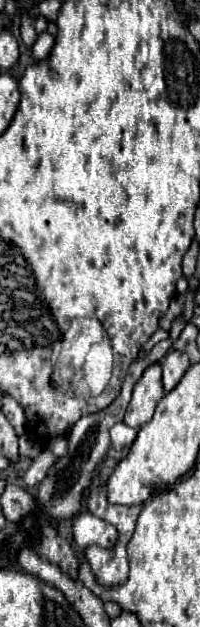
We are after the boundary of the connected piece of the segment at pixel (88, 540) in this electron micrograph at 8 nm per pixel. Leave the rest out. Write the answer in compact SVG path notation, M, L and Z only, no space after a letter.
M79 513L73 519L73 535L75 535L75 543L81 549L85 549L87 545L101 545L105 549L111 549L119 537L113 525L105 523L93 513Z

